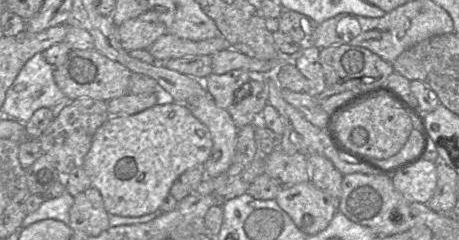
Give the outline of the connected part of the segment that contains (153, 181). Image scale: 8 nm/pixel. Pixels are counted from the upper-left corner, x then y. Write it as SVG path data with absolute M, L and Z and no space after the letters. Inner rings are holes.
M158 102L154 106L133 115L110 116L96 131L92 140L91 148L84 159L82 167L90 177L92 187L98 189L101 193L105 208L109 215L140 217L158 210L164 200L170 195L170 189L175 180L185 171L199 164L204 164L211 154L212 147L213 141L208 128L191 113L187 106L176 102Z

